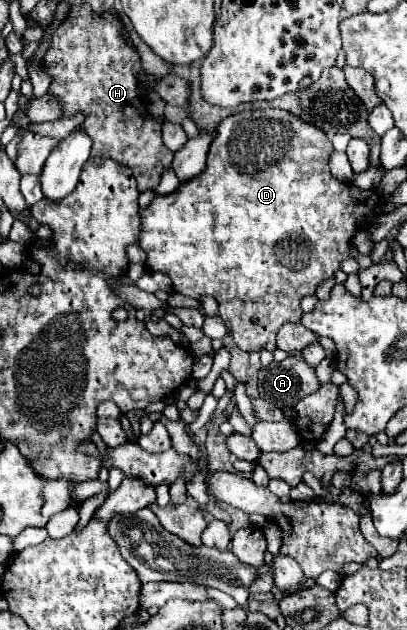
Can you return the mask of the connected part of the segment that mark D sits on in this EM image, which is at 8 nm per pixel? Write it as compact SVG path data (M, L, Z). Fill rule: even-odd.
M277 108L243 110L243 112L237 112L229 118L225 118L219 124L219 128L215 130L215 136L213 136L213 142L209 148L209 156L207 156L205 172L197 180L191 180L189 184L181 184L169 196L155 196L153 202L145 210L141 210L139 246L147 252L147 268L153 272L165 272L173 282L173 290L183 296L189 296L189 298L213 296L219 302L221 318L227 324L233 342L241 350L245 350L245 352L261 352L261 350L273 352L277 348L275 336L277 336L279 328L287 322L301 320L301 314L303 314L299 308L301 298L315 294L317 286L323 280L333 278L335 272L341 270L341 262L345 258L349 258L353 236L357 234L357 230L361 230L361 226L365 226L367 222L371 222L377 216L379 206L381 206L381 194L377 190L373 190L373 188L359 190L351 182L339 182L337 178L333 178L333 174L329 172L329 156L331 154L333 154L333 144L327 138L327 134L321 128L307 124L305 120L301 120L299 116L295 116L287 110L277 110ZM251 318L257 318L257 324L253 324Z

